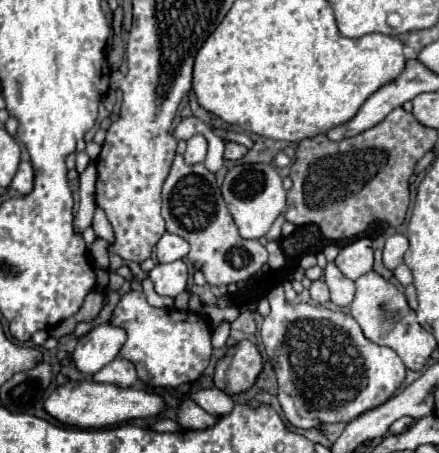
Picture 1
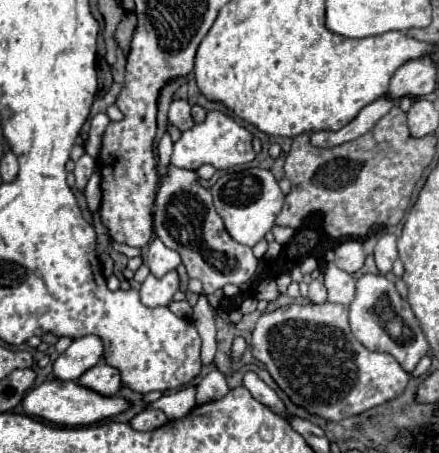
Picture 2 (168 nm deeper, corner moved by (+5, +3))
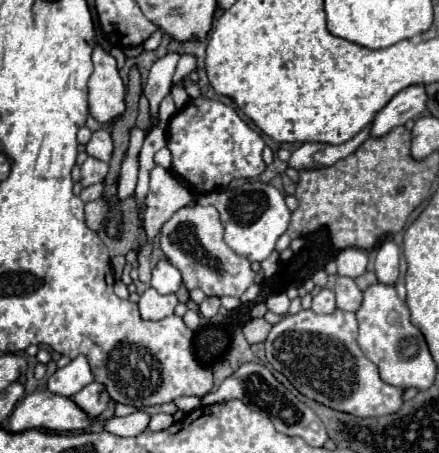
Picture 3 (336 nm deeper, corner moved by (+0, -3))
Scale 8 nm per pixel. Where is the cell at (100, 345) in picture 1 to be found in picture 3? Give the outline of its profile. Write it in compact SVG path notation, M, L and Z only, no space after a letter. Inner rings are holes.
M80 354L68 366L58 368L48 378L48 390L54 394L60 394L60 396L74 396L92 380L94 380L94 374L92 374L90 362L84 354Z

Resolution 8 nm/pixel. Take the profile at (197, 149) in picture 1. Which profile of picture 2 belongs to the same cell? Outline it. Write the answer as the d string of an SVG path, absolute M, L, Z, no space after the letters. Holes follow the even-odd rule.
M211 110L207 112L203 124L195 124L193 128L185 130L181 138L173 144L171 164L185 170L197 170L203 164L211 164L217 170L227 170L231 166L245 164L255 158L251 142L253 142L253 134L247 128L239 126L233 116L223 114L219 110Z

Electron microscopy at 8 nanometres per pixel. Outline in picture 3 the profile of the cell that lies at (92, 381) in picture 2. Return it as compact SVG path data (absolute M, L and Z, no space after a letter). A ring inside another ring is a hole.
M92 382L92 384L84 386L78 394L74 394L72 400L78 406L82 406L82 410L88 412L88 416L100 416L110 404L110 396L108 396L104 384L100 384L100 382Z

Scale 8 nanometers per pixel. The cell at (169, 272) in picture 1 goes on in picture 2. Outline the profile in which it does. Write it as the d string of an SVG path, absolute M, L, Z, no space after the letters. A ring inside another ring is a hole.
M175 270L167 272L163 278L147 276L147 280L141 284L141 302L147 308L165 306L173 300L173 294L179 290L179 276Z

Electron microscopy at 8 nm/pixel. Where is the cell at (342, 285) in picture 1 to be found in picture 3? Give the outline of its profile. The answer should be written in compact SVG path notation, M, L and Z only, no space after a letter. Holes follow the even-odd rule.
M338 276L336 286L334 286L334 294L336 294L336 306L340 310L356 312L362 304L362 290L348 276Z

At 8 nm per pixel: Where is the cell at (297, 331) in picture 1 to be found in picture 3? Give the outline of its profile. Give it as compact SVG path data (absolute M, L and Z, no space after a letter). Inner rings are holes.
M300 310L272 326L264 342L266 360L274 370L282 372L300 394L332 410L360 418L398 412L404 402L404 390L380 378L378 366L358 348L356 336L358 322L354 312L334 310L332 314L320 316L312 310Z

